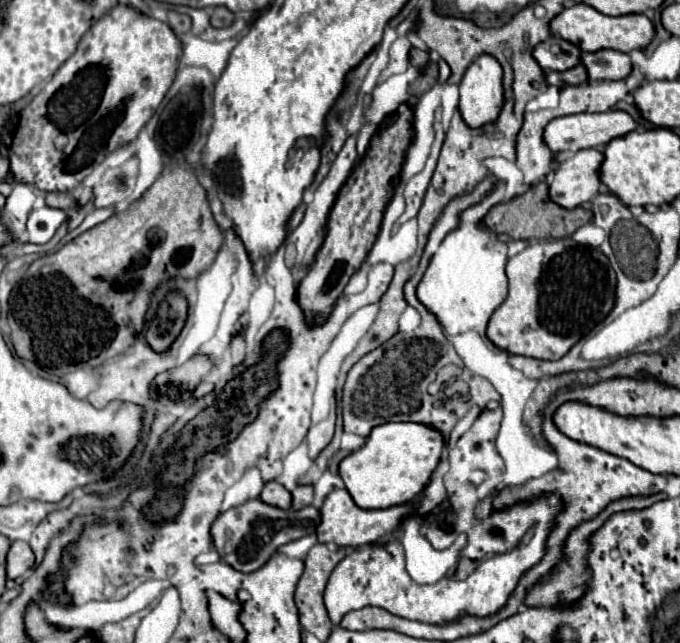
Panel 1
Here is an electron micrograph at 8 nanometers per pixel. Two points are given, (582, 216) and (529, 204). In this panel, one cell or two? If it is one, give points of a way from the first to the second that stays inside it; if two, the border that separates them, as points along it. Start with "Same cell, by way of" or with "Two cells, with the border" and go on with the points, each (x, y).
Same cell, by way of (547, 215)

